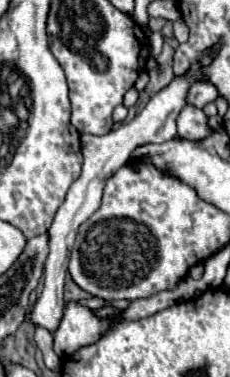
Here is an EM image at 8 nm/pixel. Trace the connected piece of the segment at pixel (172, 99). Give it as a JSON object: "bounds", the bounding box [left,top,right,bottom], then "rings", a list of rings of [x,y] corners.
{"bounds":[31,67,201,331],"rings":[[[191,67],[189,75],[185,77],[175,77],[163,91],[159,91],[147,105],[145,109],[129,123],[121,123],[119,127],[111,129],[107,135],[81,135],[81,151],[83,151],[83,169],[79,179],[69,187],[65,203],[59,207],[53,225],[49,227],[49,257],[45,261],[45,287],[43,293],[39,295],[31,319],[37,325],[47,327],[49,331],[55,331],[59,327],[59,319],[63,317],[65,309],[65,299],[63,299],[63,281],[67,275],[67,263],[69,263],[69,253],[77,235],[77,229],[83,221],[87,221],[101,203],[101,193],[103,185],[107,179],[123,165],[127,165],[129,155],[133,153],[135,147],[147,145],[147,143],[165,143],[169,139],[177,137],[177,127],[175,119],[179,111],[185,107],[185,95],[189,87],[201,79],[199,67]]]}

